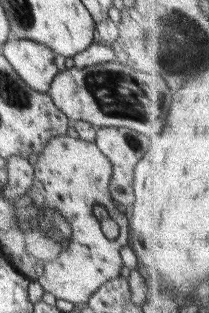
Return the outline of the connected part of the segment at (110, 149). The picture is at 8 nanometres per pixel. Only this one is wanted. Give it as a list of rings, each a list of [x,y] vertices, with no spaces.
[[[98,128],[95,144],[113,165],[109,183],[111,196],[127,210],[135,202],[134,168],[145,150],[134,131],[128,128]]]

